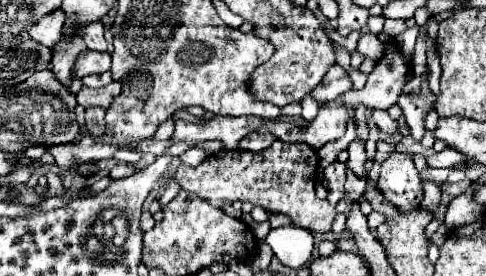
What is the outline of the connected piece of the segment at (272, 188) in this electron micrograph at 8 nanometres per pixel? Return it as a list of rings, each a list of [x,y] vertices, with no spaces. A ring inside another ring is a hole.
[[[276,140],[262,152],[246,152],[246,150],[220,150],[206,158],[196,168],[180,166],[174,174],[174,180],[186,190],[194,192],[208,204],[220,208],[224,204],[232,204],[234,200],[250,202],[264,206],[268,212],[286,214],[300,228],[308,228],[314,232],[328,232],[334,218],[336,208],[326,200],[318,200],[314,192],[318,170],[316,150],[308,144],[284,144]]]

